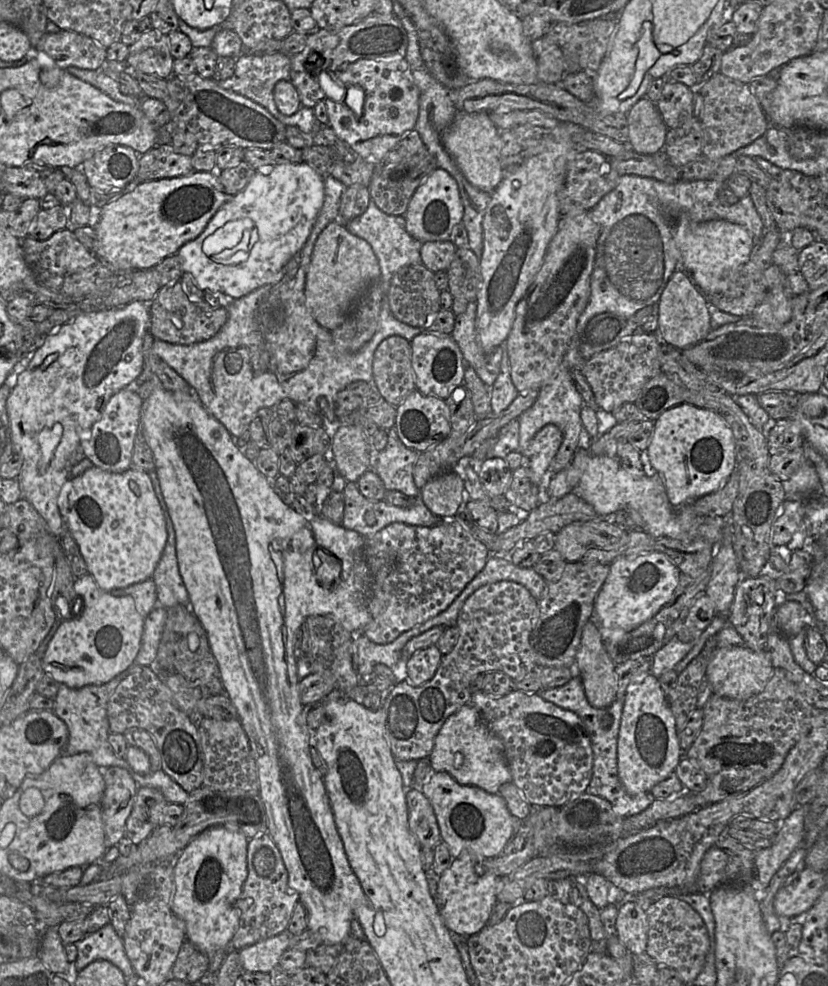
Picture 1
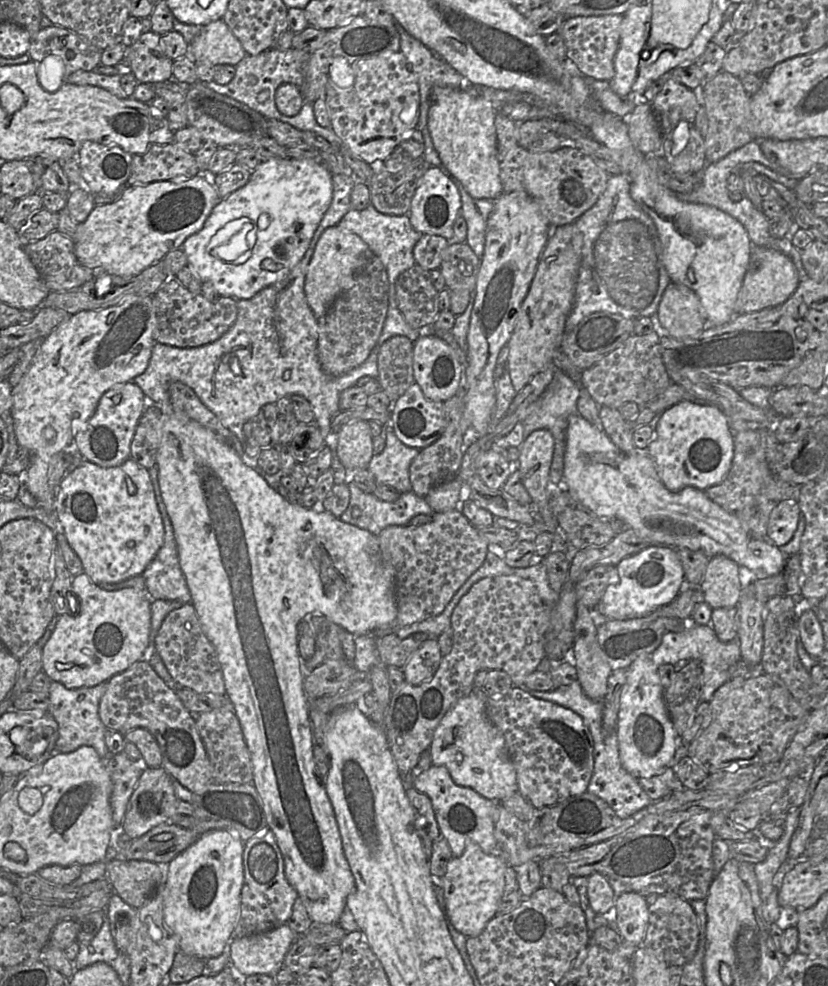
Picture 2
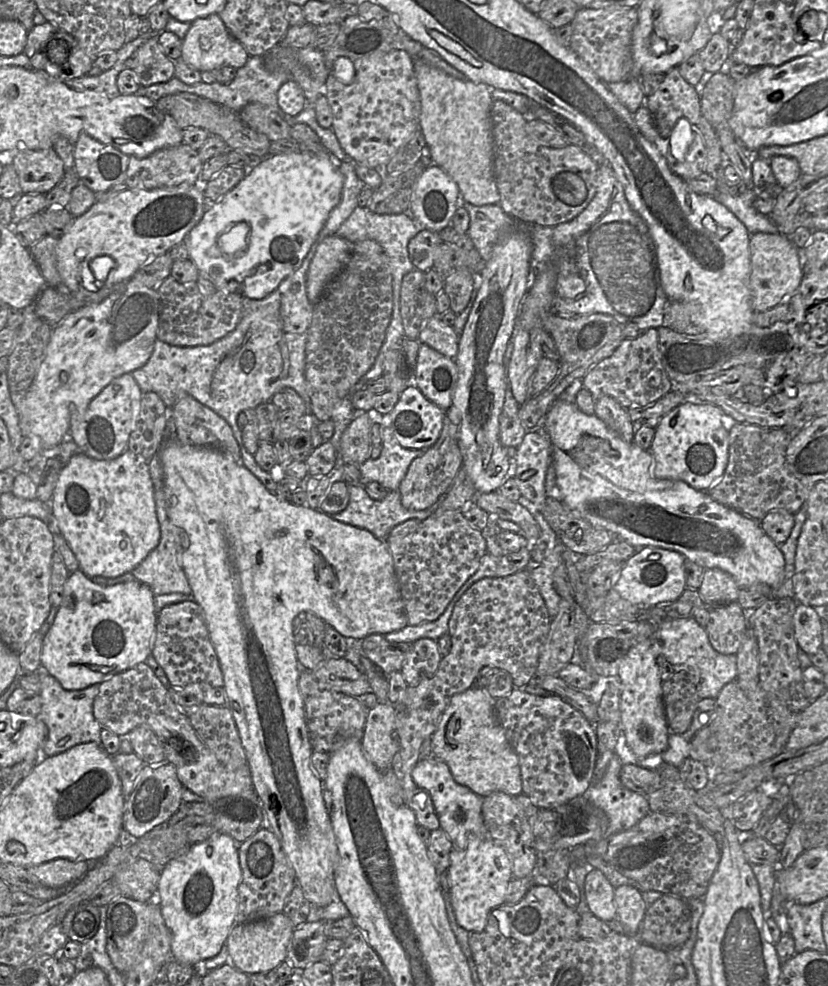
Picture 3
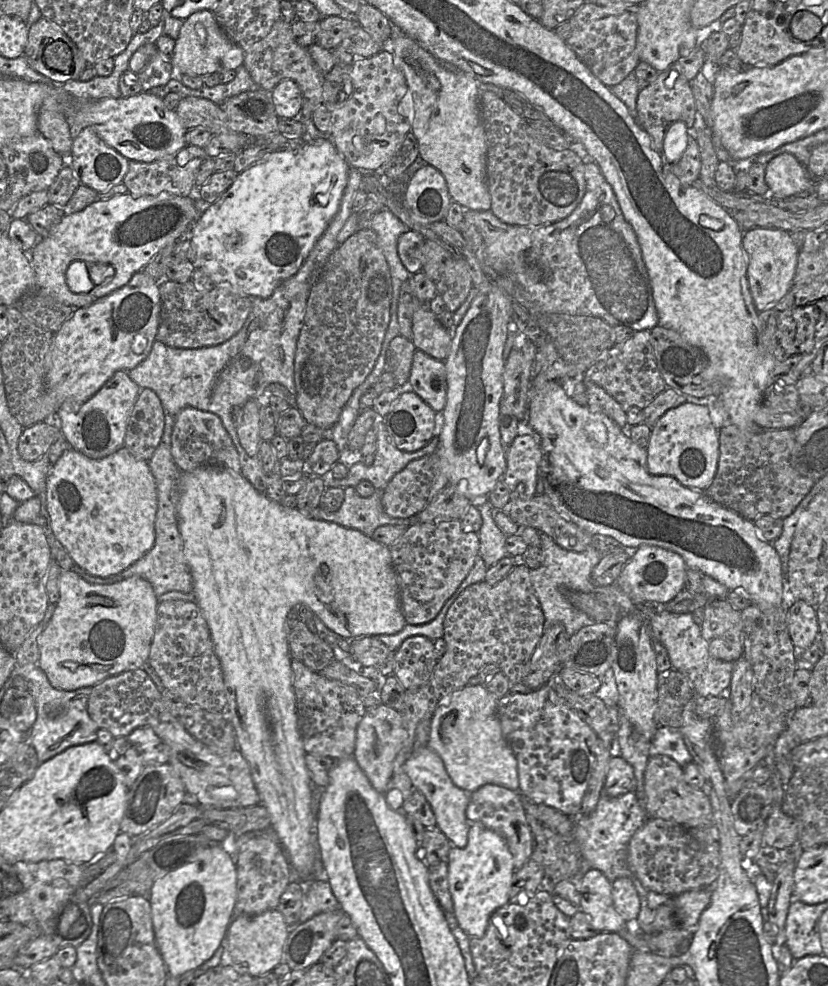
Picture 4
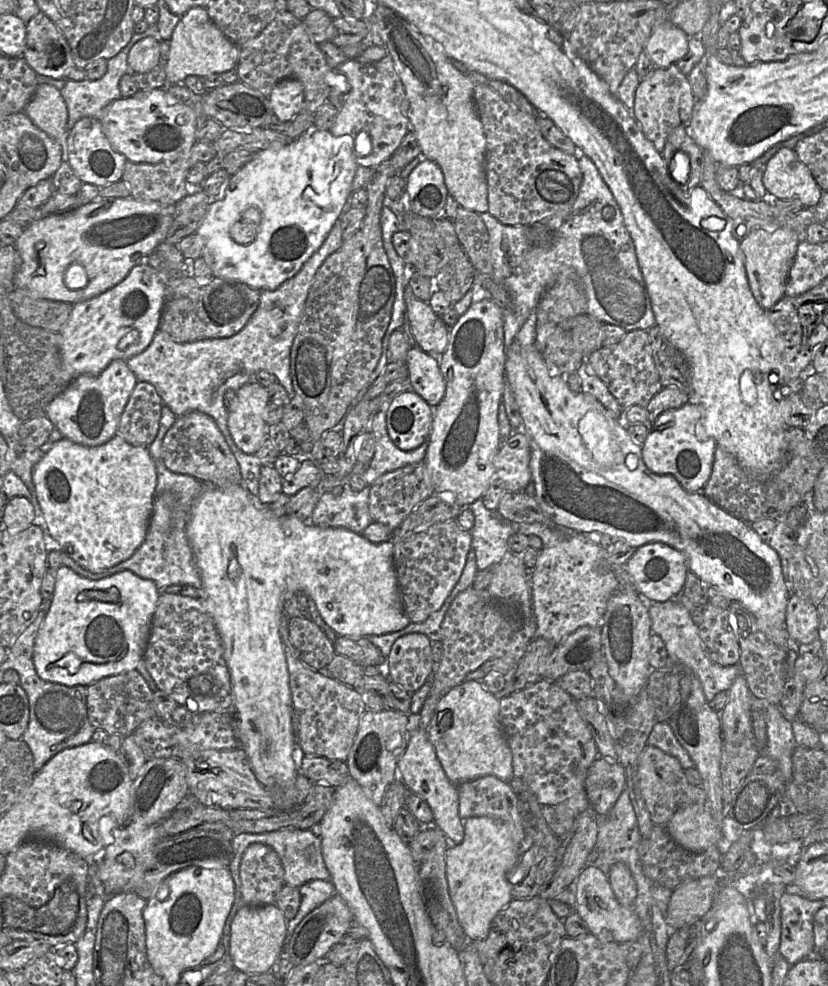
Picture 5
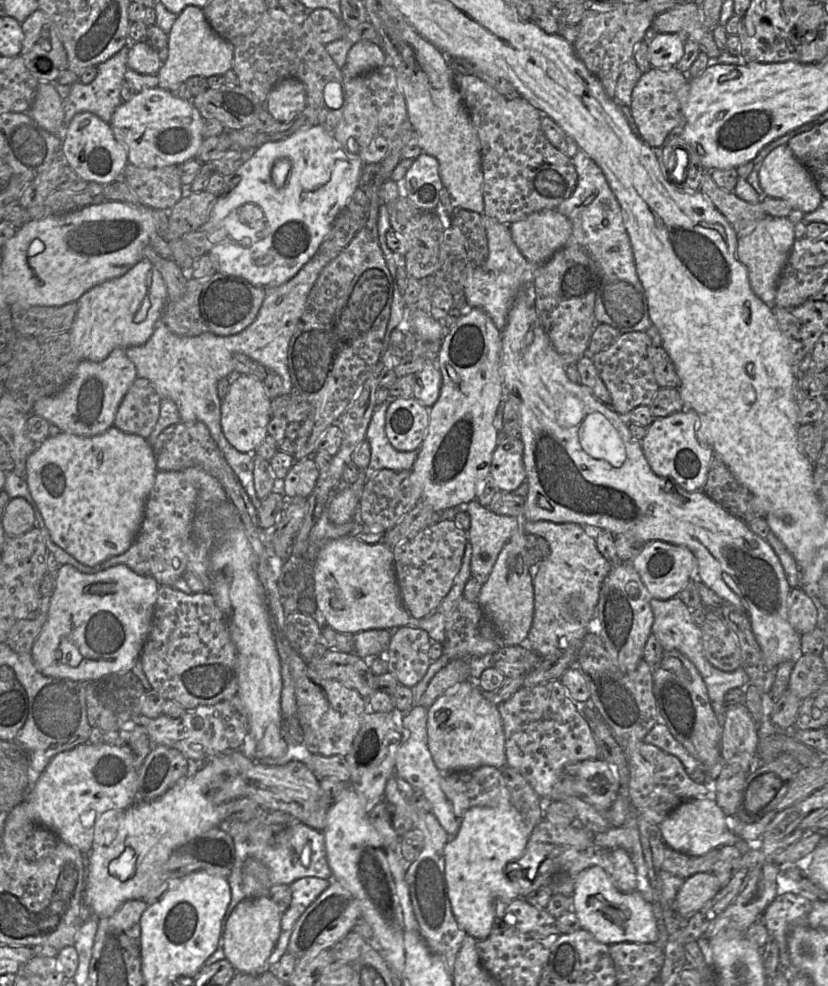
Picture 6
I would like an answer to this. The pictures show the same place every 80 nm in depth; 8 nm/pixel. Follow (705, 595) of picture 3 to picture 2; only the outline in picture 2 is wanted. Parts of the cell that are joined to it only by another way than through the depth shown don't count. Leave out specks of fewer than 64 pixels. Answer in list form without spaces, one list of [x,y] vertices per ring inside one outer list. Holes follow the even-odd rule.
[[[724,555],[709,559],[699,590],[702,601],[711,609],[737,606],[741,591],[738,568],[736,562]]]

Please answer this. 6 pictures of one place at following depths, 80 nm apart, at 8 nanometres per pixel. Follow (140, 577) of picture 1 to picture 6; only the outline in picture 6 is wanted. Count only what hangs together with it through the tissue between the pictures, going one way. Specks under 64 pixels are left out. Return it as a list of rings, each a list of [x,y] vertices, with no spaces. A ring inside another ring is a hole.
[[[113,425],[104,433],[92,437],[65,432],[49,436],[28,457],[26,471],[29,491],[53,542],[80,563],[95,566],[126,552],[133,544],[158,469],[152,446],[145,438],[123,432]]]

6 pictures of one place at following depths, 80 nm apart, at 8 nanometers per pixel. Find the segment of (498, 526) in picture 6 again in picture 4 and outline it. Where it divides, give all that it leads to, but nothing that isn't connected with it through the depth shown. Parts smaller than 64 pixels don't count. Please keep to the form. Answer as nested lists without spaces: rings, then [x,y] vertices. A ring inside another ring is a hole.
[[[486,502],[476,507],[481,514],[482,525],[477,532],[479,537],[479,555],[487,568],[507,556],[505,549],[506,535],[493,519],[493,508]]]

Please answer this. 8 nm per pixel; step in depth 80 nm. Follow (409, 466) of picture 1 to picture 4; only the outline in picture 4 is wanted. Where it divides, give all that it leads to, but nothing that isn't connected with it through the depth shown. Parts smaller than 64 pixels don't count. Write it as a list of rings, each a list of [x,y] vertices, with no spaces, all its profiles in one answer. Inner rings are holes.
[[[440,410],[440,411],[437,411],[437,413],[435,414],[435,428],[434,428],[433,436],[429,441],[429,443],[415,452],[405,452],[405,451],[399,450],[395,446],[392,437],[387,431],[385,418],[378,414],[372,426],[372,430],[374,430],[377,437],[377,449],[374,453],[375,458],[373,463],[370,466],[367,466],[363,464],[363,462],[356,462],[350,466],[347,476],[341,479],[334,479],[330,471],[326,475],[319,476],[319,477],[323,479],[325,488],[341,487],[344,489],[345,487],[348,487],[348,486],[356,487],[361,481],[367,480],[372,483],[375,489],[384,490],[388,485],[389,481],[394,477],[394,475],[396,475],[399,471],[401,471],[409,462],[422,458],[426,455],[432,454],[437,450],[438,443],[439,443],[439,436],[440,436],[443,424],[444,424],[443,410]]]

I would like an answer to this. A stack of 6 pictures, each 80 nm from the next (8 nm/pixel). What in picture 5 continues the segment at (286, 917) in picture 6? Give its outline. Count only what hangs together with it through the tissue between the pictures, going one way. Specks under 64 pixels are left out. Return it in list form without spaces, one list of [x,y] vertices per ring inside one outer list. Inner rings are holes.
[[[314,879],[308,881],[299,887],[299,892],[301,895],[300,907],[295,917],[287,922],[285,946],[303,918],[337,893],[330,879]]]

